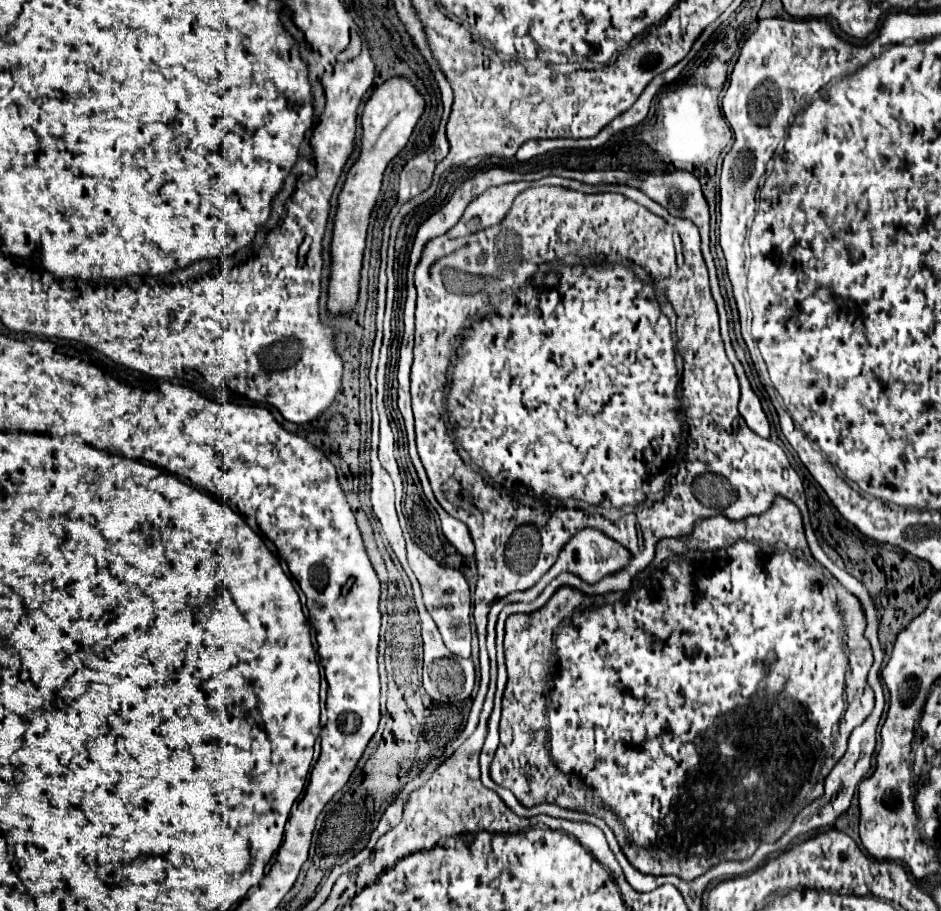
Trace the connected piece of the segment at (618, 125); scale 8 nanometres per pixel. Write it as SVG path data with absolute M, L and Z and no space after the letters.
M660 76L654 78L654 80L648 84L648 88L640 94L640 98L636 100L636 104L634 104L632 108L628 108L628 112L624 112L624 116L616 116L616 120L612 120L612 124L608 124L608 128L604 128L604 132L600 132L598 136L594 136L594 138L590 138L590 140L582 140L580 144L582 144L584 148L598 148L598 146L604 144L614 132L620 132L620 130L624 130L624 128L630 128L630 126L640 124L640 122L646 118L648 108L650 108L650 102L652 102L654 94L658 92L658 88L660 88L662 84L664 84L664 80L662 80Z

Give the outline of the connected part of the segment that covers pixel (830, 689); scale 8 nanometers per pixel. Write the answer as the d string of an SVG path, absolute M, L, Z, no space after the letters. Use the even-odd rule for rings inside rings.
M778 498L774 506L760 516L750 516L740 522L716 516L700 520L696 526L698 528L694 530L692 538L662 540L658 546L656 562L652 562L652 578L644 578L644 584L640 588L634 588L612 604L596 606L590 610L588 606L582 606L582 594L570 590L568 586L562 586L538 612L530 616L510 616L504 636L508 684L502 700L500 746L490 766L492 780L498 786L508 788L520 800L520 804L536 806L542 802L554 802L562 808L600 816L612 828L624 856L632 866L636 866L644 874L674 874L682 880L694 880L702 876L720 860L744 860L752 856L760 842L778 840L790 828L792 814L796 816L796 812L800 812L808 802L824 792L824 778L844 756L850 732L858 724L862 724L874 708L874 692L866 682L872 666L872 649L864 638L864 612L860 608L856 612L842 612L840 602L846 602L846 588L842 584L836 584L828 570L804 556L808 546L800 510L790 500ZM824 578L828 580L828 590L836 604L828 600L826 592L822 594ZM834 724L836 744L830 742L830 730L834 728ZM698 786L704 788L702 794L698 794Z

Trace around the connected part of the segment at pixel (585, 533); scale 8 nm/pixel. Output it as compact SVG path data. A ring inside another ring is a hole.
M584 528L580 530L560 552L560 558L556 560L556 564L544 574L544 578L530 590L526 592L514 592L514 594L508 594L506 598L500 600L498 606L504 606L504 604L510 604L510 602L532 602L536 596L540 596L540 592L560 574L560 572L572 572L574 576L582 578L586 584L596 584L598 580L602 580L604 576L610 576L612 572L620 572L620 568L626 568L628 562L630 562L632 554L620 546L618 542L614 542L612 538L604 536L600 530L594 530L594 528Z

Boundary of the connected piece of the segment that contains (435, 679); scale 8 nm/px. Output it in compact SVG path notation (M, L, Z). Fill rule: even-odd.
M418 596L418 612L420 612L420 622L422 622L422 640L424 640L424 690L426 694L442 704L454 704L454 702L462 702L472 694L474 688L474 664L472 660L464 660L454 656L452 652L448 652L448 648L444 646L440 632L434 624L434 620L430 618L430 614L424 608L422 596Z

